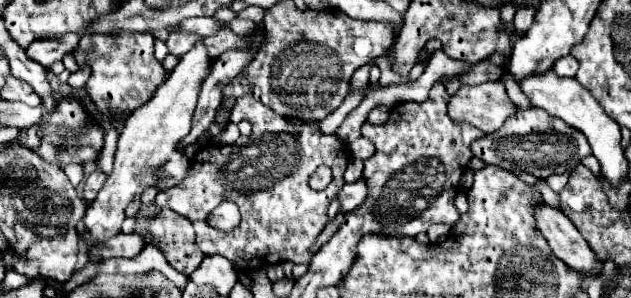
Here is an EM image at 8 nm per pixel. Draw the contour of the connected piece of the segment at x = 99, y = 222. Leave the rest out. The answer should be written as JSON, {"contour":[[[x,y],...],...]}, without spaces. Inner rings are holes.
{"contour":[[[197,42],[187,54],[181,56],[171,76],[155,90],[151,100],[145,102],[125,120],[125,126],[119,134],[113,170],[95,202],[89,204],[87,214],[83,218],[87,228],[83,238],[89,246],[91,242],[105,242],[107,238],[121,232],[121,222],[125,218],[123,212],[127,204],[141,196],[145,188],[157,186],[159,190],[165,190],[183,182],[183,178],[191,170],[191,160],[177,148],[177,144],[191,130],[191,118],[195,112],[197,96],[203,80],[211,74],[211,66],[213,60],[205,44]]]}

